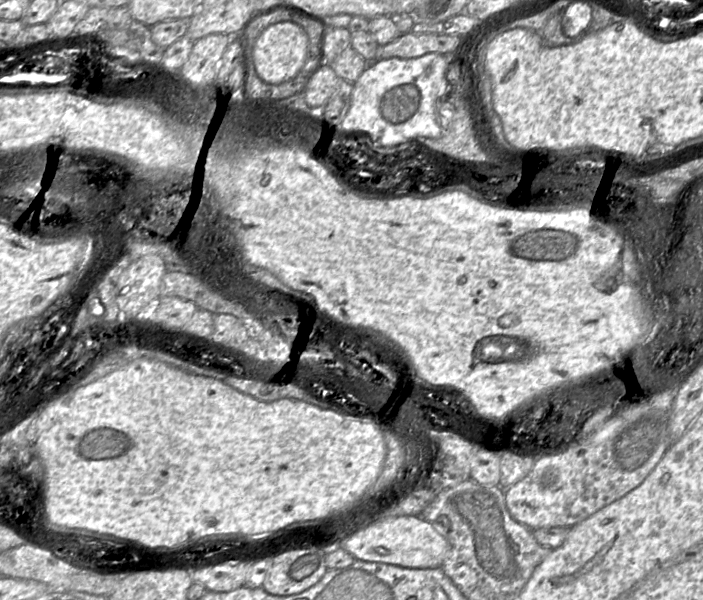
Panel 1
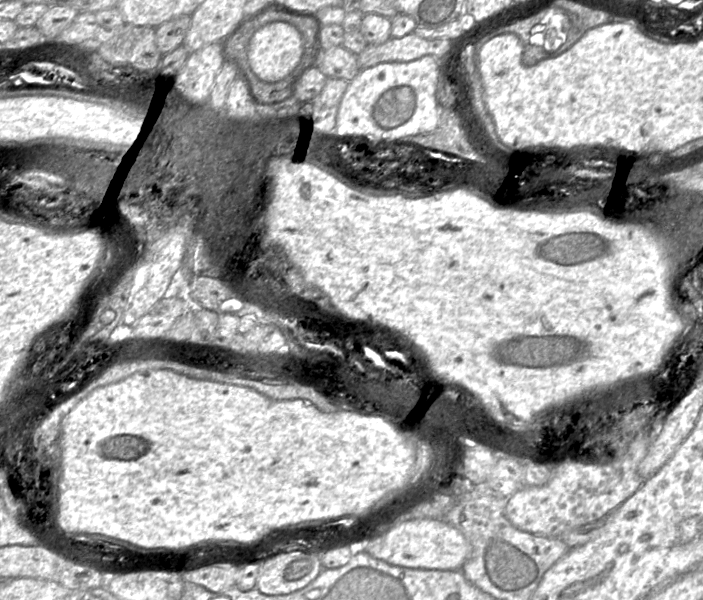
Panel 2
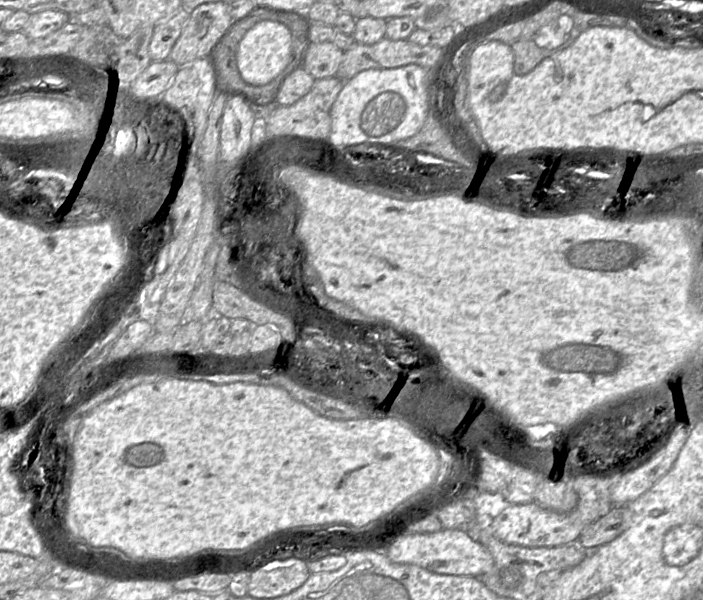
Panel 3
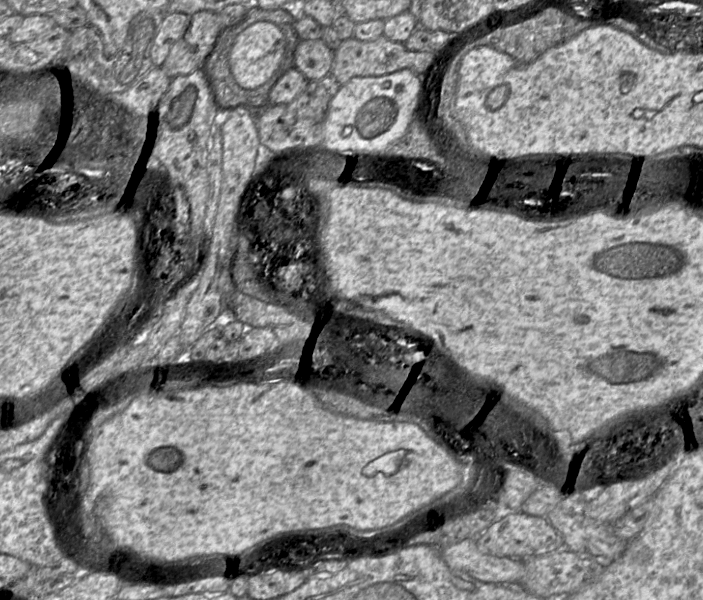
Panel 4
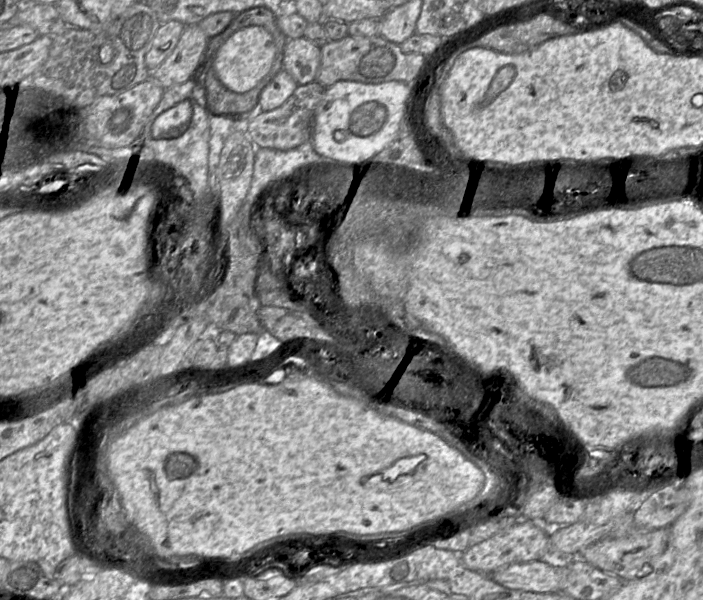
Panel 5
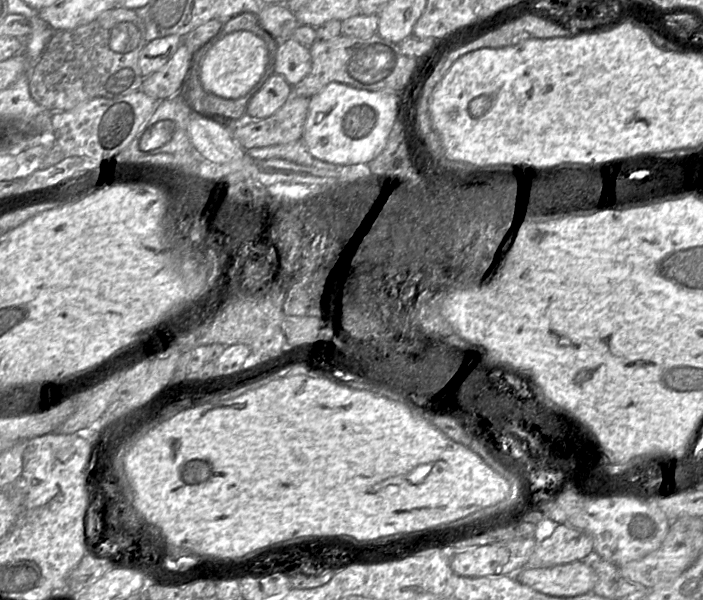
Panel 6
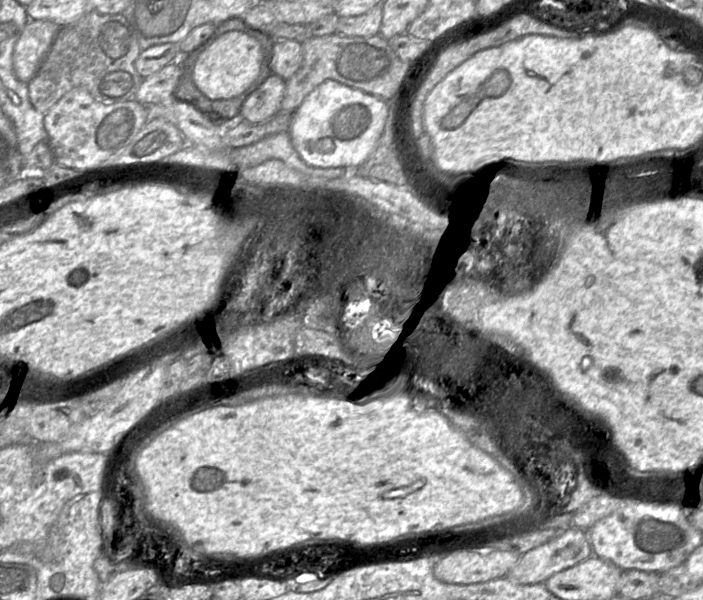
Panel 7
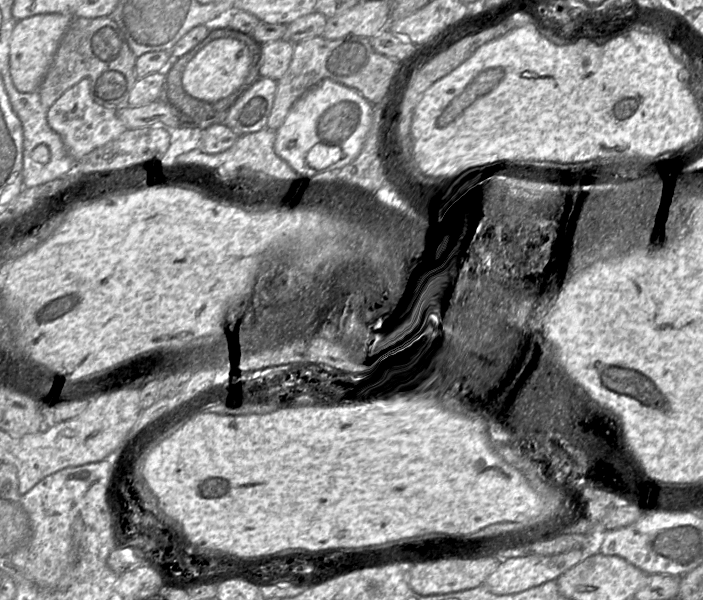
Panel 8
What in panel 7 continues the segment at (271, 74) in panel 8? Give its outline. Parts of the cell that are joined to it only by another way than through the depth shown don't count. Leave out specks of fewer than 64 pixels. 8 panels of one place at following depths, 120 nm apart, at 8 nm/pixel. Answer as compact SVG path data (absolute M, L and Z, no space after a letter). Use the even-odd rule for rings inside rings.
M277 40L267 58L269 74L287 81L299 69L303 61L302 44L294 40Z

